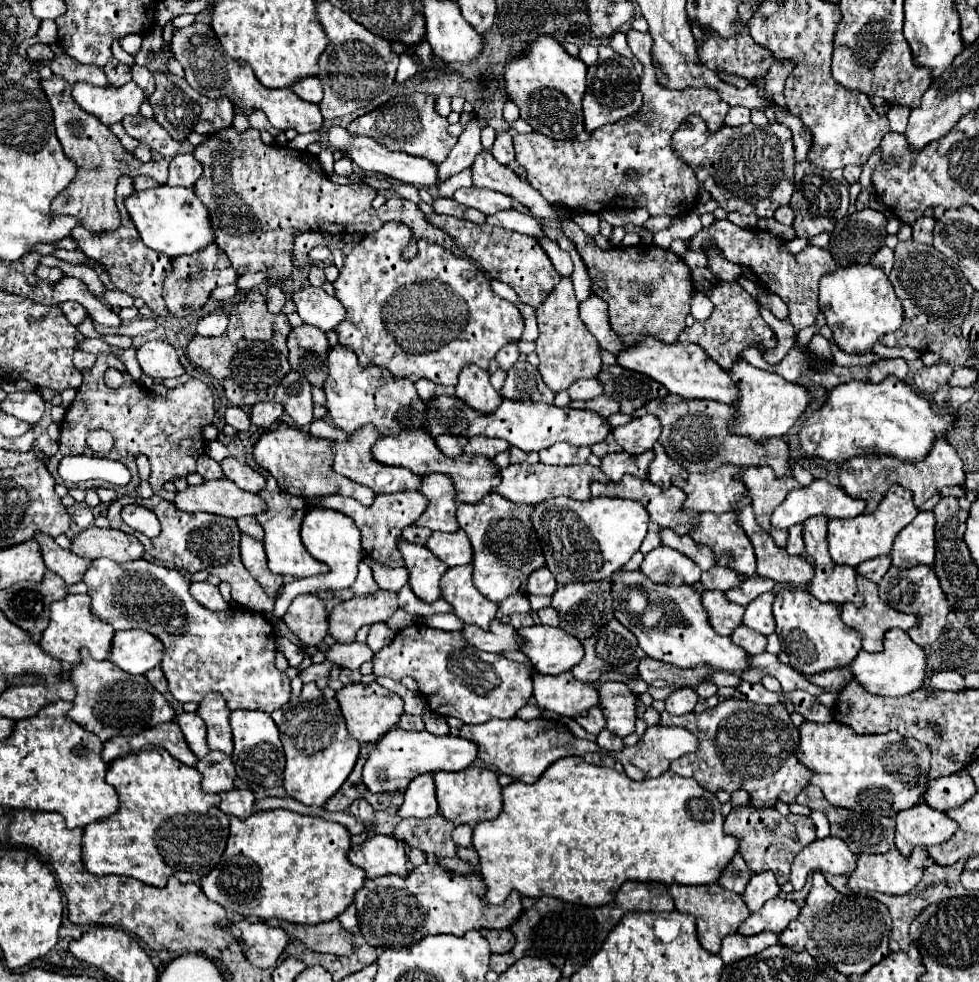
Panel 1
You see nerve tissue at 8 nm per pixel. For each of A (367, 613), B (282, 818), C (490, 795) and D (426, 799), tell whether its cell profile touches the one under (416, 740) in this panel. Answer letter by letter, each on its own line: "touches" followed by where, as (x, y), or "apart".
A: apart
B: apart
C: touches (453, 770)
D: touches (416, 778)

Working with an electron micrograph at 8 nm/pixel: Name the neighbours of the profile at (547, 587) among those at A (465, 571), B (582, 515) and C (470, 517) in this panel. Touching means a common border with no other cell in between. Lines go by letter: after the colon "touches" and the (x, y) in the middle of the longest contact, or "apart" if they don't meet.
A: apart
B: touches (551, 574)
C: touches (529, 575)

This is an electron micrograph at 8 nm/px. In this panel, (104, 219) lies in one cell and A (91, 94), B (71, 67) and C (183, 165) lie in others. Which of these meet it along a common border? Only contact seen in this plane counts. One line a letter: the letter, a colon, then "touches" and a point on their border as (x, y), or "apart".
A: touches (86, 110)
B: touches (63, 79)
C: touches (168, 171)

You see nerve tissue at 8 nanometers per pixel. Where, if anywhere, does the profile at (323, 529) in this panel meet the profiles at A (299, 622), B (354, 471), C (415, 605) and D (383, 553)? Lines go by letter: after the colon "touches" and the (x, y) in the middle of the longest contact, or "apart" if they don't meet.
A: touches (313, 593)
B: apart
C: apart
D: touches (351, 520)

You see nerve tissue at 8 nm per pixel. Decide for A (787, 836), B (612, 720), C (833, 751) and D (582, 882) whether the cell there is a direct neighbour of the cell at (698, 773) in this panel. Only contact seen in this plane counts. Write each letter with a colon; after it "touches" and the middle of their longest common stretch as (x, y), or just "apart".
A: touches (760, 808)
B: apart
C: touches (801, 761)
D: touches (694, 779)

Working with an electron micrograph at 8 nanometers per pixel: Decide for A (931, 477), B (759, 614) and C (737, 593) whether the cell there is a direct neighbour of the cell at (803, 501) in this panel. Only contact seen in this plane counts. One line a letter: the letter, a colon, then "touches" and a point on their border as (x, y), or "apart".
A: touches (853, 497)
B: apart
C: apart

